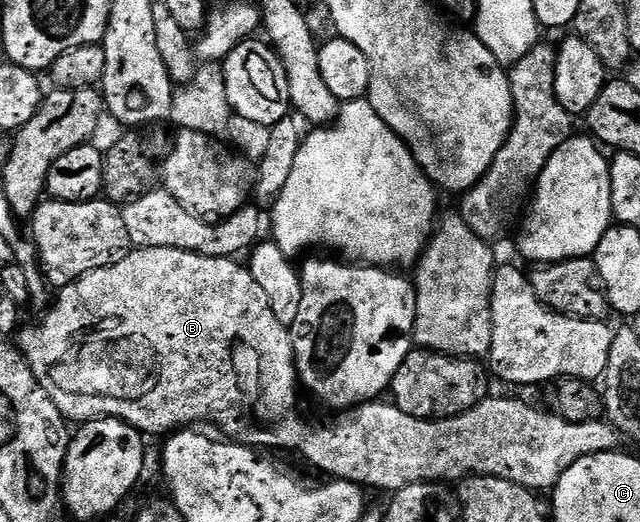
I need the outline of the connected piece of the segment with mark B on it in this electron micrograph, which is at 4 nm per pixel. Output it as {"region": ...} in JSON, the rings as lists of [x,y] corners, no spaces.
{"region":[[[160,247],[131,250],[130,255],[124,257],[124,261],[116,261],[116,265],[96,269],[80,277],[75,283],[69,283],[68,286],[61,288],[57,292],[58,300],[51,305],[50,312],[39,321],[38,327],[23,326],[21,328],[16,339],[17,346],[26,358],[26,364],[32,369],[36,381],[40,381],[44,393],[52,397],[56,409],[60,409],[60,413],[66,416],[67,420],[74,422],[75,419],[75,424],[87,423],[89,419],[122,419],[128,425],[135,427],[137,431],[141,431],[143,436],[162,435],[161,437],[166,437],[179,429],[198,425],[194,423],[211,423],[212,426],[219,427],[223,431],[221,434],[227,440],[243,443],[245,447],[255,449],[287,447],[290,451],[299,451],[312,466],[319,467],[326,477],[357,483],[363,489],[375,487],[376,490],[387,491],[387,493],[393,493],[417,483],[446,485],[451,482],[449,479],[461,481],[475,475],[495,475],[498,479],[507,479],[535,493],[549,492],[560,481],[562,474],[572,465],[576,465],[576,461],[580,461],[580,457],[617,451],[623,446],[624,436],[608,421],[598,419],[588,421],[586,424],[576,424],[563,419],[557,413],[549,415],[548,412],[541,411],[538,407],[529,407],[522,399],[494,399],[495,397],[488,397],[480,405],[468,409],[463,415],[453,415],[451,419],[421,419],[404,413],[394,406],[393,402],[367,401],[334,417],[338,419],[332,420],[331,423],[309,423],[302,416],[301,409],[298,408],[300,384],[298,370],[294,364],[294,343],[290,340],[290,329],[280,325],[276,313],[272,313],[272,305],[268,305],[268,297],[264,289],[260,289],[256,277],[252,277],[249,266],[242,264],[241,267],[237,262],[239,260],[234,257],[221,259],[220,257],[202,256],[197,255],[196,252],[181,251],[180,248]]]}

